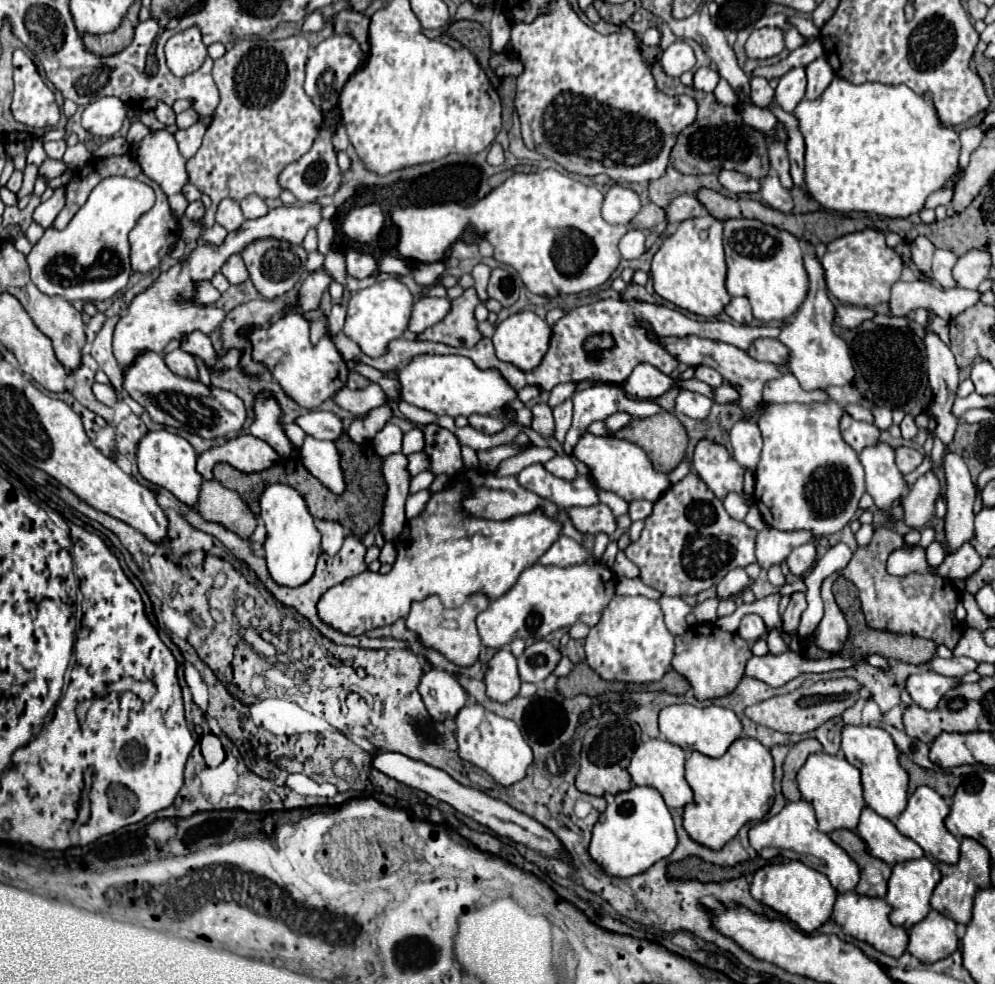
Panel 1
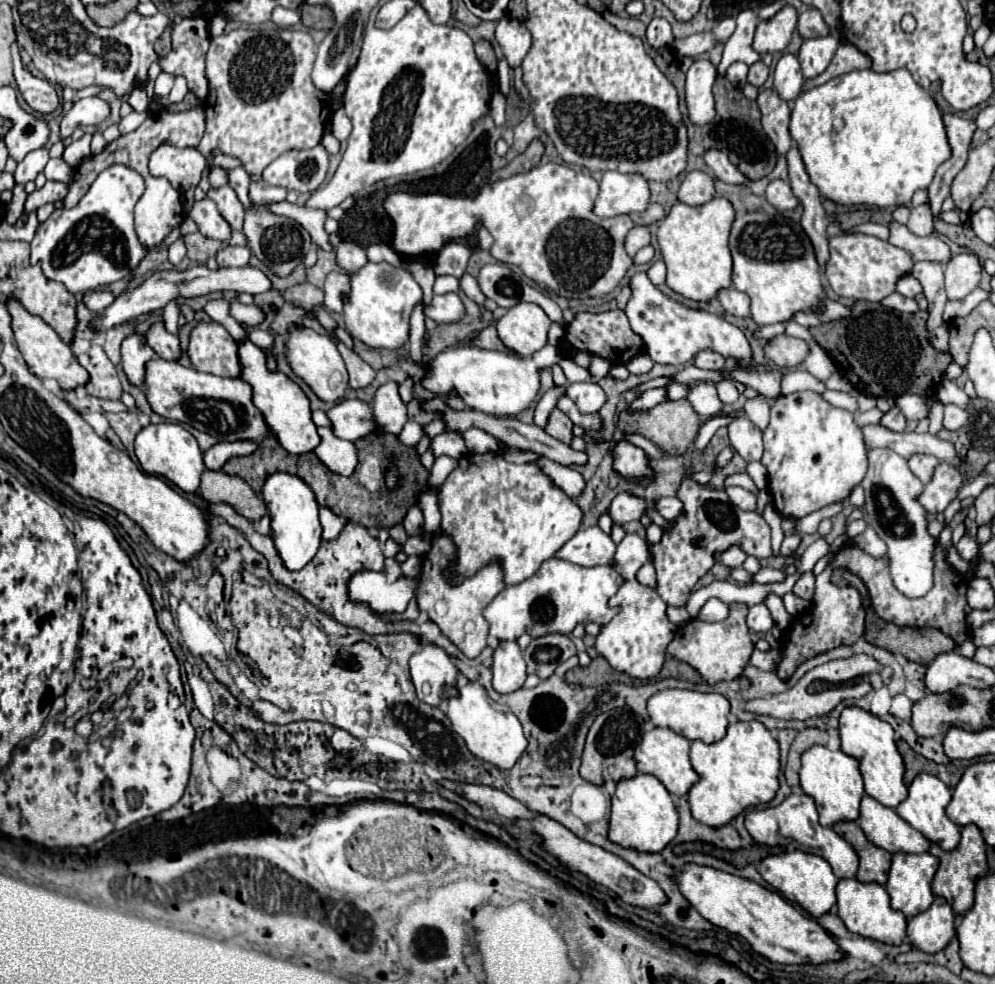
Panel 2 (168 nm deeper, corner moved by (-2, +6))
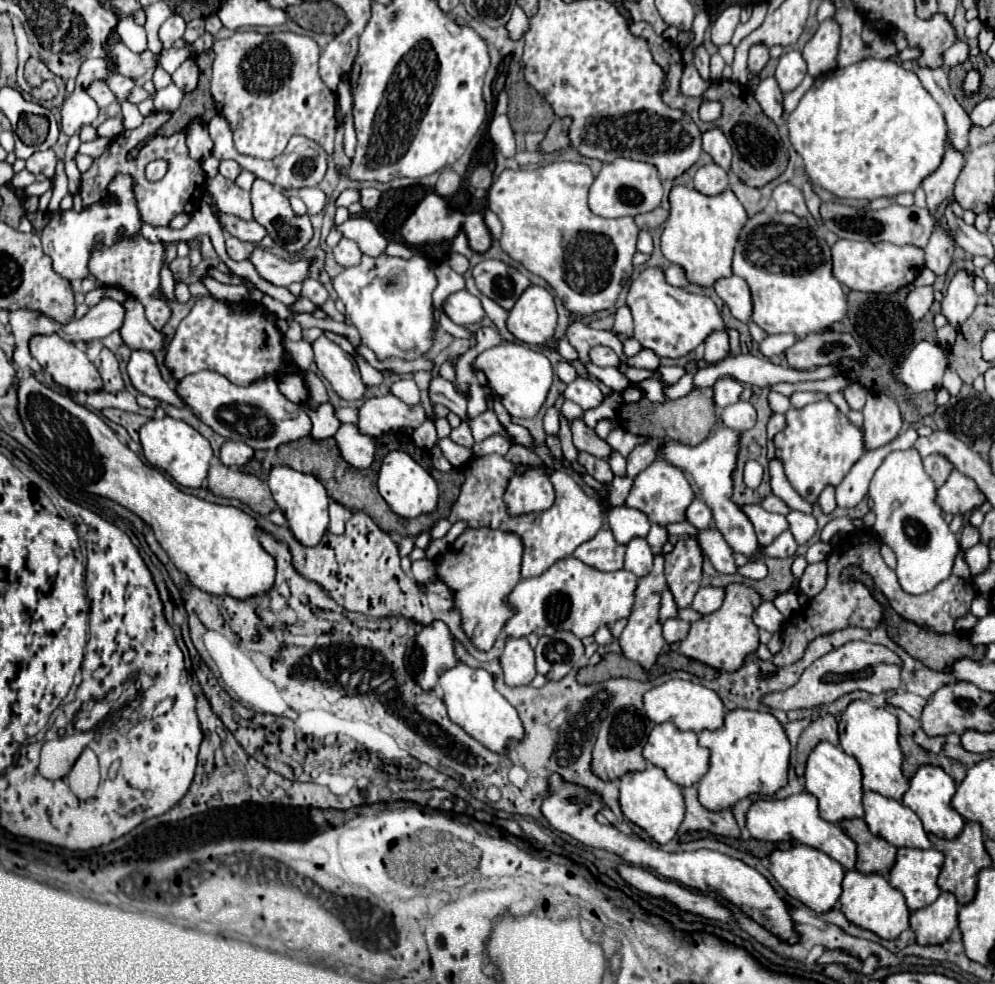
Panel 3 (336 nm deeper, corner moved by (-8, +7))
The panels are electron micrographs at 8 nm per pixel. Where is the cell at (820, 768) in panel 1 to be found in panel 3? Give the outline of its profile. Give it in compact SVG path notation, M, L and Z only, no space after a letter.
M820 742L808 756L806 764L806 790L818 798L820 818L828 822L840 822L846 818L862 818L862 772L858 762L848 756L840 746L834 746L830 742Z

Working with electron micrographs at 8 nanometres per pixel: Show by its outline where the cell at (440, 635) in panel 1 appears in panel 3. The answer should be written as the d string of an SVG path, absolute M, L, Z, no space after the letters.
M470 528L458 536L456 542L444 554L440 554L436 562L438 576L442 576L442 580L454 592L454 608L458 608L462 614L462 628L478 650L490 650L504 624L516 612L508 602L508 594L522 578L522 552L524 544L520 536L512 532Z

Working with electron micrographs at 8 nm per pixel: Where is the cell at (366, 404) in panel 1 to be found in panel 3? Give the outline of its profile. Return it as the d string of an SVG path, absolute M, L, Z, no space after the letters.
M400 378L392 384L392 394L398 396L400 400L404 400L406 404L418 404L420 402L420 392L418 392L418 386L412 378Z

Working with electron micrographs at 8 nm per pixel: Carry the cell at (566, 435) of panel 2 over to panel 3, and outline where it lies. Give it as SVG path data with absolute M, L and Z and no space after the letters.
M574 420L572 422L572 436L574 436L574 446L582 452L588 452L592 456L598 456L598 458L604 458L608 460L610 458L610 444L602 438L598 438L594 434L592 428L588 428L582 420Z

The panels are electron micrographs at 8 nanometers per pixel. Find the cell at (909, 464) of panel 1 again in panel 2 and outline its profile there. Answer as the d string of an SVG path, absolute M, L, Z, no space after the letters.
M912 455L908 459L908 467L910 471L924 483L930 481L934 467L938 465L938 459L934 459L934 455Z

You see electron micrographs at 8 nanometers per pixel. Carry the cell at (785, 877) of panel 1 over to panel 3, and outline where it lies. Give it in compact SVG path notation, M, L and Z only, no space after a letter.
M798 844L790 850L774 850L770 854L770 872L776 878L776 882L796 900L806 904L816 914L832 910L832 906L838 902L842 894L842 880L844 880L844 866L824 854L822 850Z

